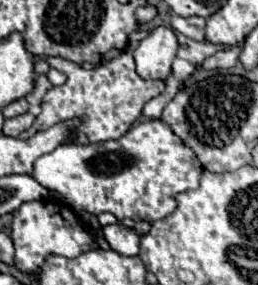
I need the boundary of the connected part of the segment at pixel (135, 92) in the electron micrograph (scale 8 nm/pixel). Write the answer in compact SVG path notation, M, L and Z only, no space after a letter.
M121 52L117 58L101 64L95 70L85 70L79 64L63 60L63 58L45 58L45 60L49 62L51 68L65 72L69 80L63 86L51 88L45 94L43 104L41 104L45 108L35 118L35 124L21 134L21 138L29 138L35 132L47 130L57 122L79 118L81 130L77 134L77 142L91 144L91 142L103 142L103 140L117 140L141 116L145 102L155 98L165 88L163 80L143 80L135 72L135 62L133 62L131 52Z

